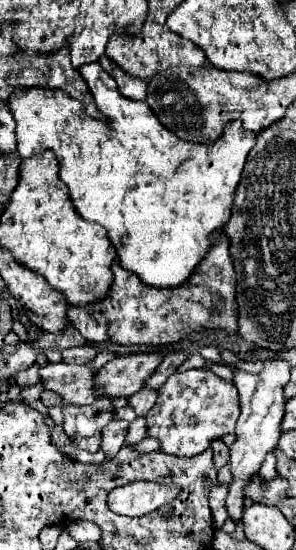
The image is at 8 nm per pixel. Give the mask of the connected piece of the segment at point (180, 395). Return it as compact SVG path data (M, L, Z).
M191 368L187 372L175 372L159 388L155 406L147 412L149 436L159 438L161 452L173 456L195 456L209 448L211 440L235 432L241 408L237 400L237 388L213 374L207 368Z

